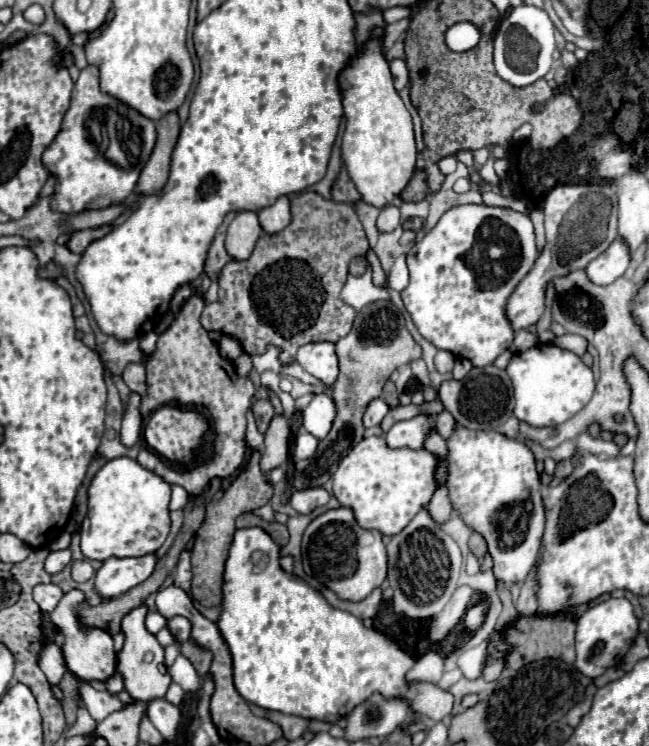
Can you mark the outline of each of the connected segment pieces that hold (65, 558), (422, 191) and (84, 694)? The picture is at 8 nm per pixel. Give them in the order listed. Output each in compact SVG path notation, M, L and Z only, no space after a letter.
M64 549L64 551L52 551L52 553L48 555L44 567L46 567L46 571L48 571L50 575L56 575L56 573L60 573L68 563L70 563L70 549Z
M414 171L414 177L406 185L406 189L400 193L404 201L422 201L430 193L428 183L426 183L426 173L424 171Z
M80 683L78 693L82 699L82 705L88 709L94 721L102 721L110 713L120 711L124 707L124 703L116 695L110 695L108 691L96 691L88 683Z

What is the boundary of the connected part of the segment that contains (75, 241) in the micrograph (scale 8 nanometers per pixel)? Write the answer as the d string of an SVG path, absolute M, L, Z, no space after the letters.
M104 225L104 227L94 227L94 229L84 229L84 231L74 231L72 237L70 237L70 241L68 241L68 247L70 247L74 253L80 255L90 241L104 237L108 231L110 231L110 227L106 227L106 225Z

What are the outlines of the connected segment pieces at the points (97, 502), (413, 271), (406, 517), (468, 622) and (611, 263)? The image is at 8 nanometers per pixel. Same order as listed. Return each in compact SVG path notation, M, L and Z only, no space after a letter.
M130 457L110 459L104 467L98 469L88 487L88 515L80 531L82 553L88 559L98 561L106 561L110 557L144 557L148 553L156 553L166 541L170 531L170 515L168 515L170 491L172 491L170 483L160 479L160 475L156 475L154 471L142 467L136 459Z
M488 205L454 207L446 211L438 225L410 249L406 257L410 285L400 295L414 325L428 341L432 341L438 349L446 349L456 357L468 359L474 367L486 367L514 341L514 331L506 319L506 301L514 287L532 269L536 257L534 227L526 213Z
M364 437L338 465L334 473L334 497L342 507L350 507L356 521L364 529L376 529L382 535L400 533L418 511L422 511L434 491L438 489L436 467L440 459L426 451L412 451L408 447L392 449L384 443L384 437Z
M478 603L478 605L474 605L472 609L466 611L464 625L466 625L468 631L476 631L484 623L484 619L486 619L486 603Z
M614 239L612 245L600 253L594 261L588 263L586 273L596 285L608 285L624 275L630 263L630 247L624 239Z

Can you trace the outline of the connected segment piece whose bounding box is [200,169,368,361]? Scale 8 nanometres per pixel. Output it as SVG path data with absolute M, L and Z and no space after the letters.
M346 169L340 171L332 193L334 197L330 201L316 191L302 191L298 195L292 195L290 225L274 235L262 233L252 255L246 261L230 261L220 271L218 301L206 305L200 317L206 331L222 331L224 335L232 335L236 341L242 343L248 355L264 353L268 345L276 345L282 349L282 359L292 361L302 345L316 341L334 343L352 329L356 311L340 299L340 289L346 283L350 261L358 255L366 255L368 239L352 207L352 201L360 199L360 195L350 181Z

